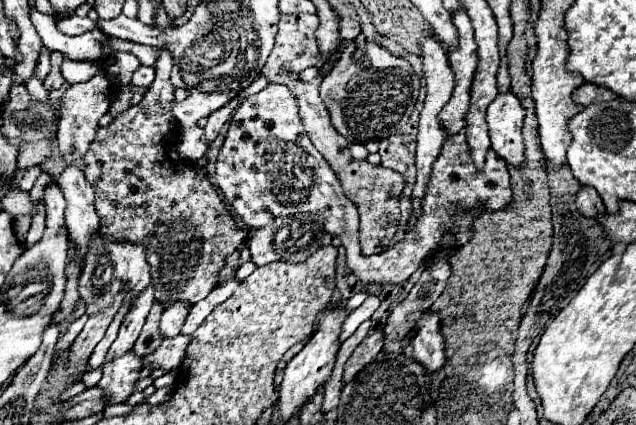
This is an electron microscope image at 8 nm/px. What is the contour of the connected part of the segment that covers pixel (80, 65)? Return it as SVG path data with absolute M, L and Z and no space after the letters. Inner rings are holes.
M64 60L62 64L62 74L66 78L66 82L76 84L76 82L88 82L90 78L94 78L98 74L98 66L90 64L90 62L72 62L72 60Z

